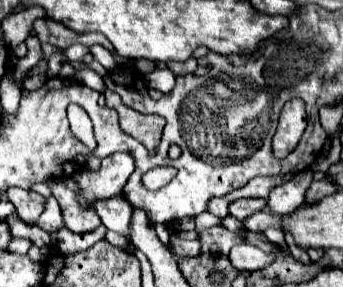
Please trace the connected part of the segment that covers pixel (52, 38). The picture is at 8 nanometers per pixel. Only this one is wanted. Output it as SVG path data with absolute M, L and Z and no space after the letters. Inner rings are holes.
M36 19L34 29L38 33L40 43L50 43L58 49L66 49L72 43L82 43L86 47L100 43L102 47L106 47L106 39L100 33L76 33L76 31L64 27L62 23L56 23L54 19Z

